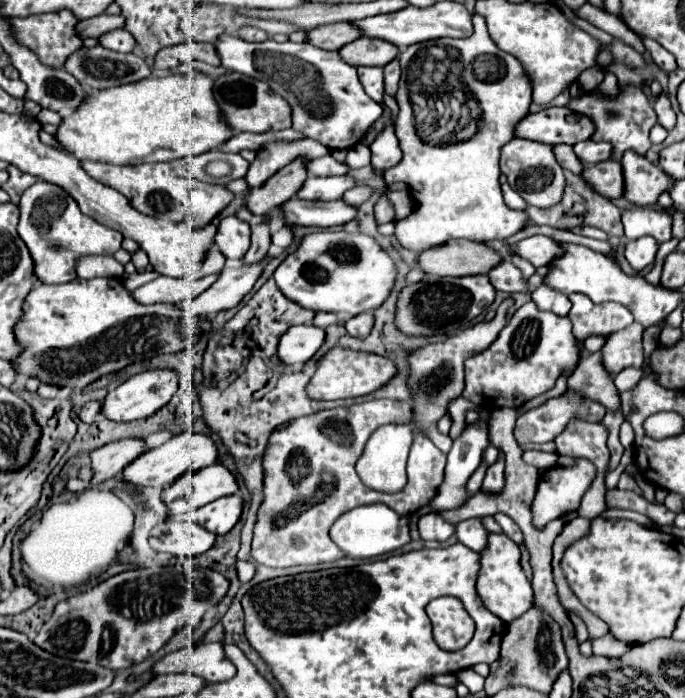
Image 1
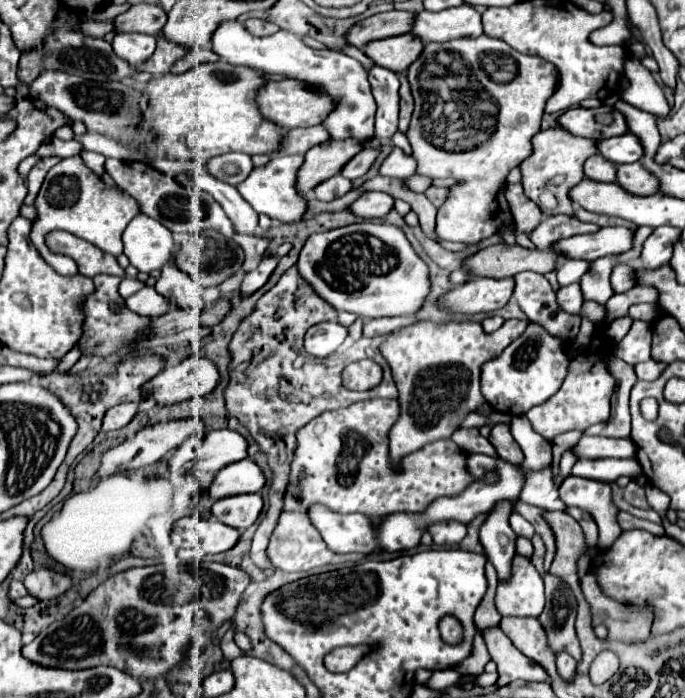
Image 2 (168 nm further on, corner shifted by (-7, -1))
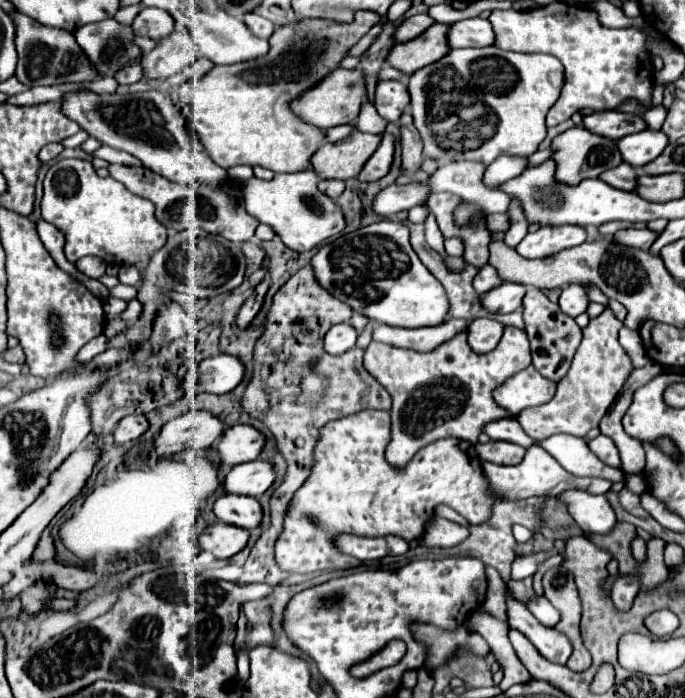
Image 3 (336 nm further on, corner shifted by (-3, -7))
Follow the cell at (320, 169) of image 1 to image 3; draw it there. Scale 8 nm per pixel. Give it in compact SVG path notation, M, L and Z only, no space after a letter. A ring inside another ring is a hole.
M386 133L384 139L382 139L382 143L380 143L380 147L376 149L376 153L368 159L368 163L360 171L358 179L360 181L382 179L390 171L392 161L394 161L394 135Z

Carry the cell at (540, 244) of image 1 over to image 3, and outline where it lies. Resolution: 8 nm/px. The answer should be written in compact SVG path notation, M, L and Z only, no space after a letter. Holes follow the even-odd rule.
M626 229L626 231L618 231L616 233L616 243L628 245L628 247L638 247L638 249L648 251L650 245L654 243L654 239L658 235L660 233L650 231L650 229Z

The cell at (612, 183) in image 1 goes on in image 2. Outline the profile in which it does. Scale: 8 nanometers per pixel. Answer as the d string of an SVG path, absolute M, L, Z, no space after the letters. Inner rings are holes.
M626 163L626 165L618 165L618 179L616 183L622 185L622 189L626 189L628 193L634 195L654 195L658 191L658 181L654 175L650 175L642 163Z

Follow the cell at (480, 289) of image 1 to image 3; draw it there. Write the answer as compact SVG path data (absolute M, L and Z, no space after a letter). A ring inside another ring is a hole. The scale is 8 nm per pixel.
M504 283L502 287L496 287L494 291L488 291L482 297L482 305L490 313L512 313L522 307L522 299L526 295L524 285L518 283Z

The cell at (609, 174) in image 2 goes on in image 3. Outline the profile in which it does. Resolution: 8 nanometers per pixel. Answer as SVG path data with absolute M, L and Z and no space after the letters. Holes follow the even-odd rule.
M622 163L620 167L614 167L610 171L604 171L600 175L602 181L606 181L608 185L622 189L622 191L634 191L636 189L636 181L638 181L640 171L630 167L630 163Z

